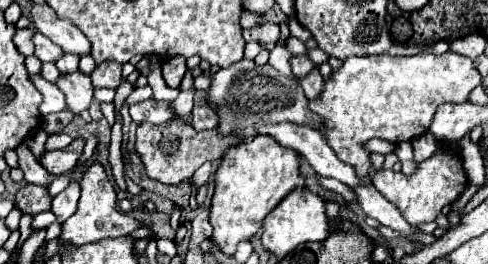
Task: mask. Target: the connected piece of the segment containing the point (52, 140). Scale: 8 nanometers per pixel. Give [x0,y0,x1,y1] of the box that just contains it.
[45,134,71,150]

